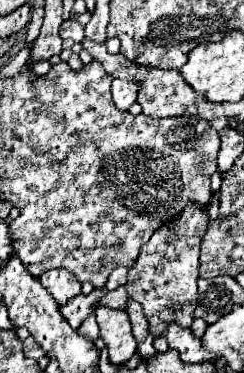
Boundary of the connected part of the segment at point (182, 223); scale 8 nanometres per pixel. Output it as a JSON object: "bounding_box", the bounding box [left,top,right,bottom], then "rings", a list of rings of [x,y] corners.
{"bounding_box":[126,203,210,337],"rings":[[[188,203],[182,209],[178,219],[162,225],[150,241],[142,247],[136,265],[128,271],[126,291],[132,299],[136,299],[144,315],[150,323],[150,333],[154,337],[162,337],[170,323],[178,323],[180,327],[190,327],[194,321],[194,307],[198,303],[198,257],[200,243],[204,233],[208,231],[210,215],[206,207],[198,207],[198,203]]]}

